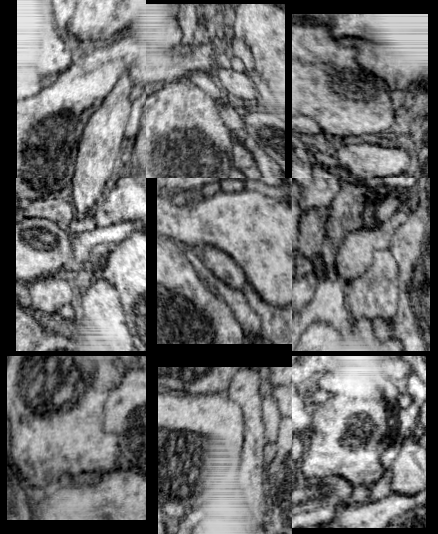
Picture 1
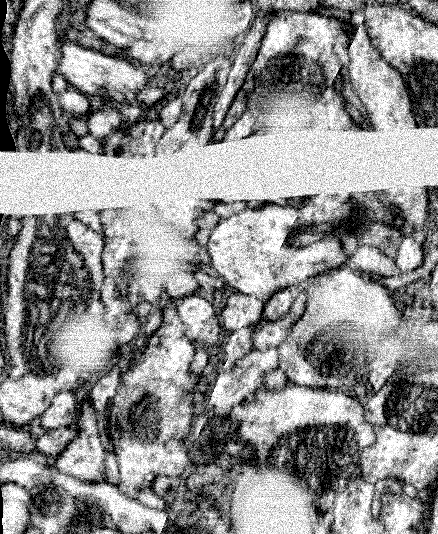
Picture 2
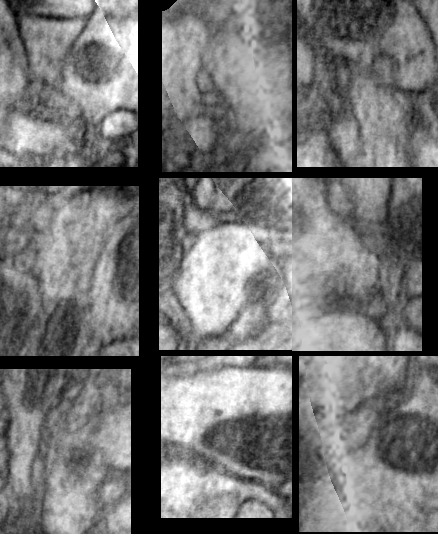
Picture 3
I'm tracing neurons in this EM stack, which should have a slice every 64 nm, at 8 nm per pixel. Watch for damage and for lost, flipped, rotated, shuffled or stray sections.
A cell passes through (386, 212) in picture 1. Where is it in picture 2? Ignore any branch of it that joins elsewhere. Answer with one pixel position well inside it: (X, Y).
(93, 146)

